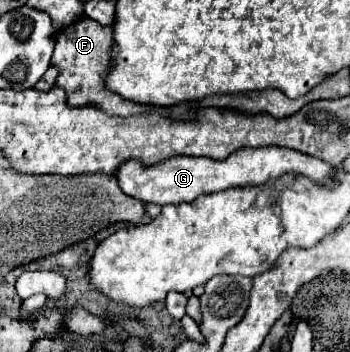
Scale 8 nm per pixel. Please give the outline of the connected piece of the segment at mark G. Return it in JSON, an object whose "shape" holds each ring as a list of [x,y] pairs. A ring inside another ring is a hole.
{"shape":[[[260,147],[260,149],[240,149],[224,161],[214,161],[208,157],[170,157],[168,161],[156,165],[144,165],[142,161],[132,159],[124,161],[124,165],[120,165],[120,169],[116,169],[114,175],[118,177],[120,189],[134,199],[156,205],[178,205],[182,201],[194,201],[204,193],[216,193],[244,185],[262,185],[264,181],[278,179],[288,171],[300,173],[320,185],[326,185],[330,181],[332,169],[334,167],[324,163],[322,159],[310,157],[294,149]]]}

